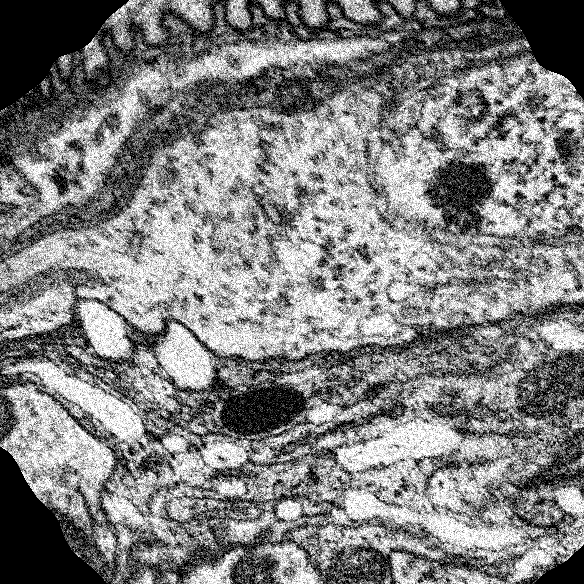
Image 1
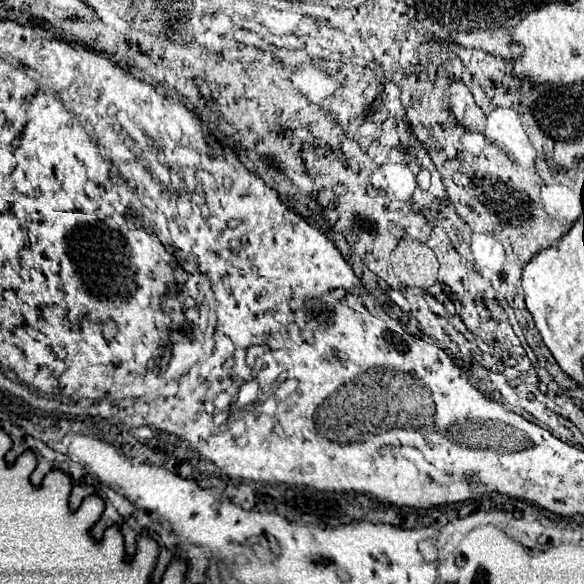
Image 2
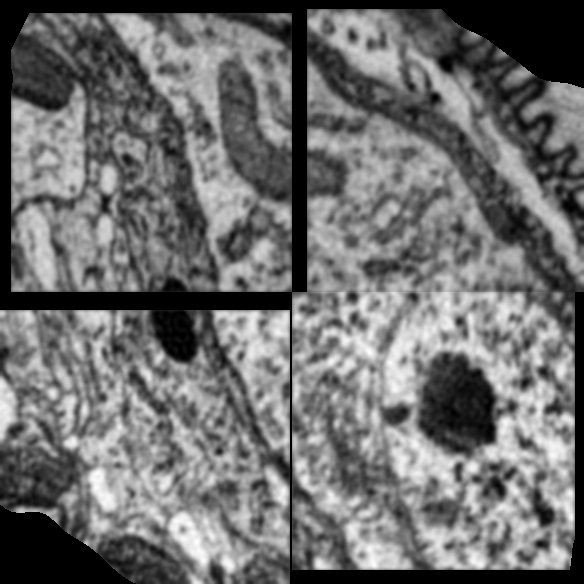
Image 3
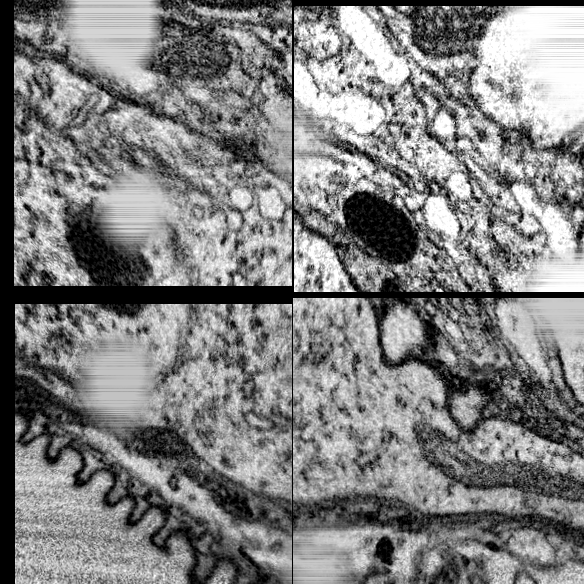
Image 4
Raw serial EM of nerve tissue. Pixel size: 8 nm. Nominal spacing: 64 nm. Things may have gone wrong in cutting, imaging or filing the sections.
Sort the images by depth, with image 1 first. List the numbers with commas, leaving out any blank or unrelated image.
1, 4, 3, 2

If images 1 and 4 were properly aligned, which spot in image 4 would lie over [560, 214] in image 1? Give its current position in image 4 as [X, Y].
[24, 146]

